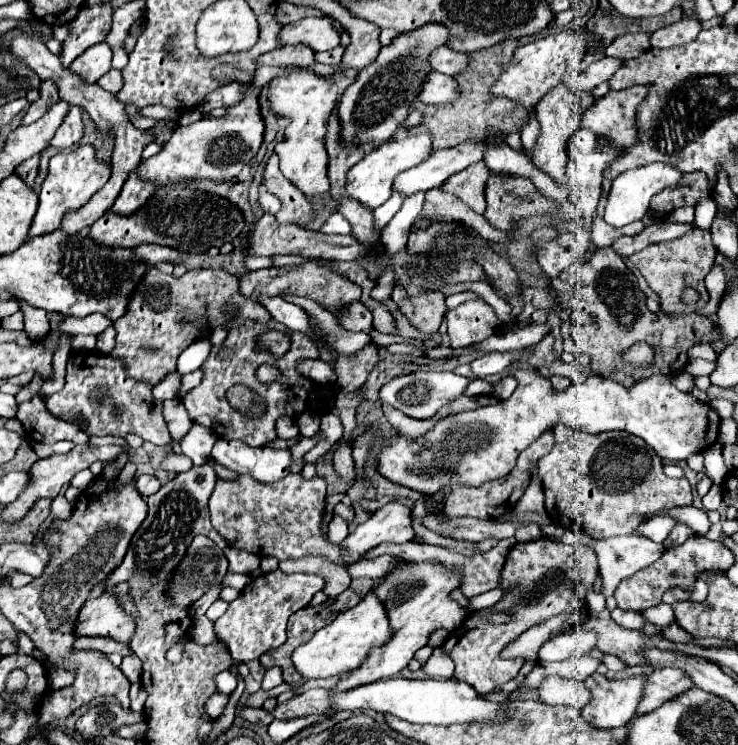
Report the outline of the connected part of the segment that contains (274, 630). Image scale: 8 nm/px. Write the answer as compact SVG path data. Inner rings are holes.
M282 570L260 574L252 578L252 582L240 592L240 596L230 602L222 618L214 622L214 632L226 642L236 662L260 658L262 654L276 650L286 642L288 618L300 608L306 608L312 596L324 586L326 580L318 574L284 574Z

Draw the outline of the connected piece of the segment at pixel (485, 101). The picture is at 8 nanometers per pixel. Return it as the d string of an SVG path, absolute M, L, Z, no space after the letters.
M504 40L490 48L476 50L468 56L468 66L460 74L454 76L458 80L460 96L450 104L422 104L414 102L414 108L422 112L422 122L406 134L424 134L428 132L432 136L432 150L444 150L460 146L468 140L484 140L484 136L492 136L492 132L520 132L520 124L526 118L526 112L520 104L504 98L492 98L488 96L488 88L498 80L502 70L510 64L514 50L518 48L518 40Z

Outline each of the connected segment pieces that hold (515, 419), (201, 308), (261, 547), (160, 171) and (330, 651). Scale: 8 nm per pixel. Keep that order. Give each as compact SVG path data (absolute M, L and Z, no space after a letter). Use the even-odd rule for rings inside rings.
M516 370L514 376L520 384L508 400L446 416L416 440L408 440L400 434L386 438L376 456L376 470L394 484L430 496L448 484L464 484L470 488L508 476L518 454L556 424L566 424L588 434L626 430L640 436L668 462L686 460L690 454L702 452L718 438L718 414L708 404L692 398L692 394L680 392L668 376L662 374L644 378L632 388L592 374L586 382L570 385L564 392L556 392L550 380L536 370Z
M150 268L140 288L132 294L126 316L114 322L116 346L109 356L124 360L124 368L134 380L156 386L168 374L176 372L180 352L196 342L202 336L202 330L206 334L226 320L220 312L224 304L234 304L238 310L238 318L228 324L228 330L248 318L260 322L270 320L270 312L260 302L240 296L238 278L224 270L188 270L182 278L174 278ZM150 348L154 348L154 352Z
M244 474L236 480L218 478L208 506L212 526L232 548L258 556L276 556L278 560L322 554L336 564L342 562L342 548L324 540L320 534L326 508L326 482L320 476L304 480L300 474L288 474L284 480L276 480L276 484L260 484Z
M258 88L246 90L244 98L238 104L228 106L222 118L200 120L190 126L178 126L168 144L164 144L162 152L148 160L142 160L138 168L140 178L154 182L158 188L180 184L184 182L184 178L234 178L256 156L264 140L264 120L260 116L258 96Z
M368 592L358 606L342 612L330 626L324 626L322 630L318 630L310 638L310 642L298 646L292 652L292 664L300 672L300 676L306 680L338 676L352 668L358 668L364 662L364 656L374 646L382 646L390 638L392 638L392 630L388 626L386 610L382 602L374 596L374 592Z

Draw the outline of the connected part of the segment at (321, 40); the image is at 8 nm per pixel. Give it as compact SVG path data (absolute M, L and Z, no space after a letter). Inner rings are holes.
M304 18L300 22L292 22L282 26L280 30L280 46L296 46L304 44L314 52L326 52L340 44L340 34L332 26L334 18Z

